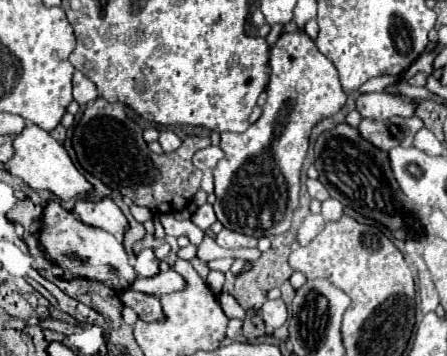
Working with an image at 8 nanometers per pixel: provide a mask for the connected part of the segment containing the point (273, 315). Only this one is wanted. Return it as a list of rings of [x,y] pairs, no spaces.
[[[275,299],[275,301],[265,301],[263,307],[261,307],[261,317],[267,325],[269,331],[281,327],[285,321],[287,321],[287,307],[281,299]]]

